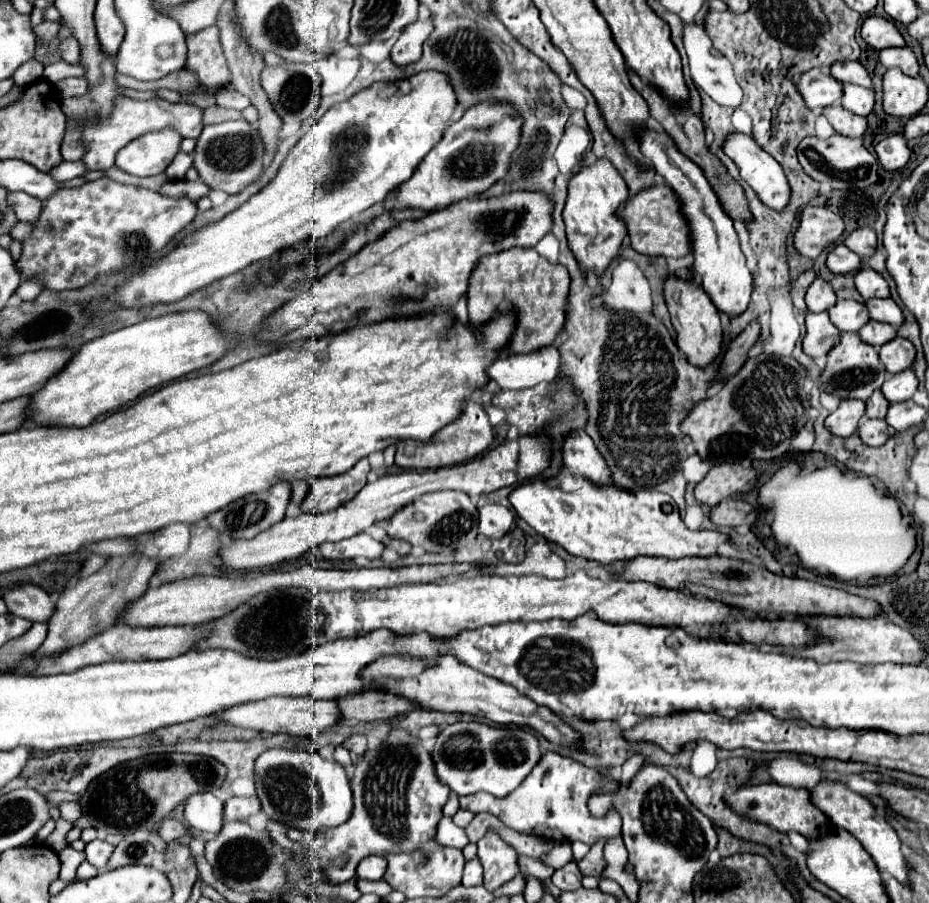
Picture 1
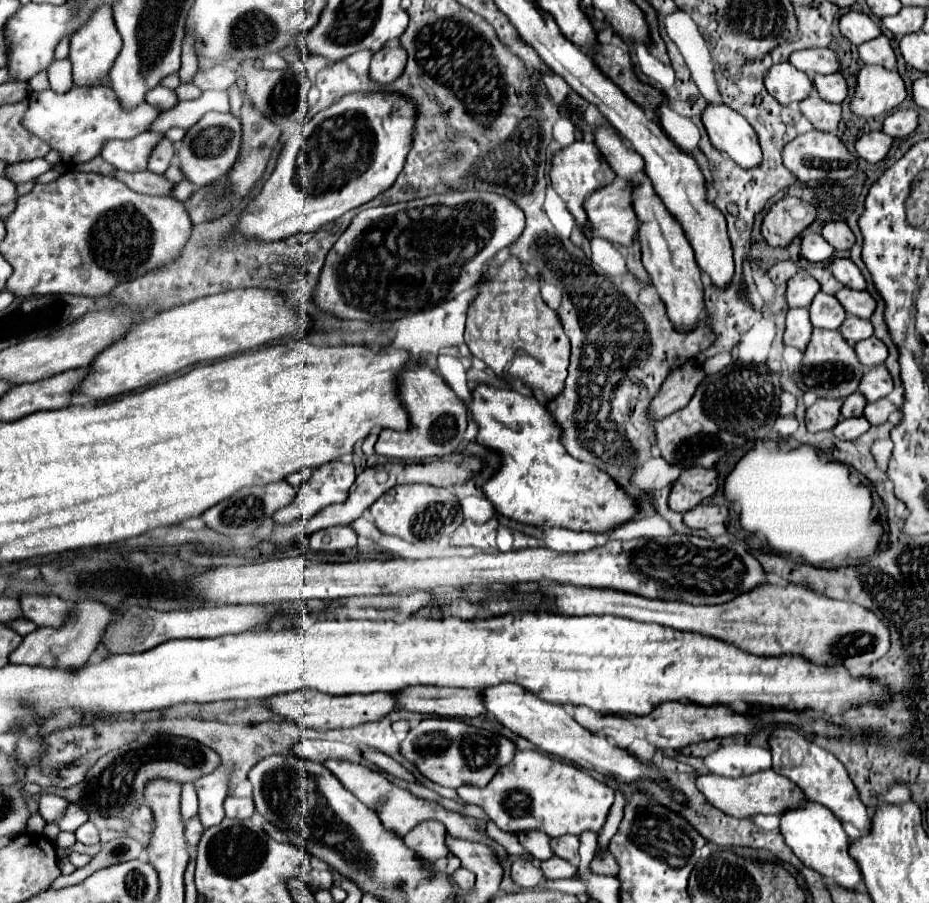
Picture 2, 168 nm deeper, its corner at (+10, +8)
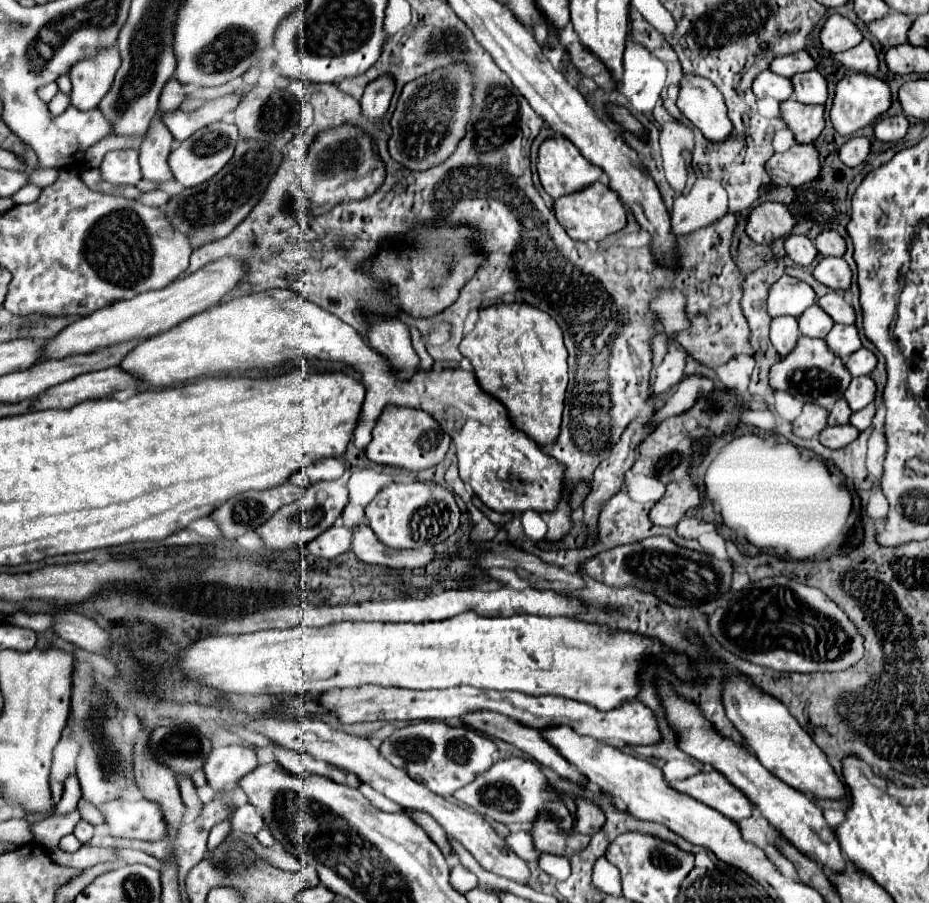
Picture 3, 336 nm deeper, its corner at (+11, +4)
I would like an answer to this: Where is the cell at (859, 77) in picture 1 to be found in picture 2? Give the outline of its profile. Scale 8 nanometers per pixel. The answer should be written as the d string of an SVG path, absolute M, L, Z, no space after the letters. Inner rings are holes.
M831 47L795 51L789 57L789 63L795 65L797 69L805 71L807 75L815 75L815 73L839 73L841 71L839 57L837 57L837 53Z

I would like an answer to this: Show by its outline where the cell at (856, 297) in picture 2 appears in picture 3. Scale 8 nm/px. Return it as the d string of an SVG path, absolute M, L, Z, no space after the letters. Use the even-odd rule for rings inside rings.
M828 293L824 297L818 297L818 305L832 317L834 323L852 325L854 323L854 309L844 301L840 293Z

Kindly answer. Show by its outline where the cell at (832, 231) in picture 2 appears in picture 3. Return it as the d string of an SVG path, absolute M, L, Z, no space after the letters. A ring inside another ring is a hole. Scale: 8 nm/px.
M836 229L822 231L822 233L814 239L814 243L816 243L818 253L824 255L824 257L828 257L828 255L832 255L832 257L842 257L844 251L846 251L846 241L840 237L840 233L838 233Z

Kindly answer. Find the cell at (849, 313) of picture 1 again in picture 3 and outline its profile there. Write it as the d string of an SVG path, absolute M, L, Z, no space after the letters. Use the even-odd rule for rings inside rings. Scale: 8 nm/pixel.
M814 303L812 307L808 307L808 311L804 311L798 317L798 329L806 337L824 339L828 335L828 331L830 331L832 325L834 325L834 321L828 315L824 315L824 311L820 309L818 303Z

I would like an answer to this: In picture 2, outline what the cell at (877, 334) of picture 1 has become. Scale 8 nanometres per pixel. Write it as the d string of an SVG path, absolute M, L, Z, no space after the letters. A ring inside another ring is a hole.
M847 315L847 319L839 327L839 331L849 343L859 343L873 335L873 325L869 319L857 319L855 315Z

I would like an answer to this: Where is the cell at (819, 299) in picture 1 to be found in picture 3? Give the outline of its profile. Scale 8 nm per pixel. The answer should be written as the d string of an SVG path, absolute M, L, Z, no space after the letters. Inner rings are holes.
M782 275L772 287L768 289L768 315L792 315L800 317L812 303L816 303L814 289L790 275Z

